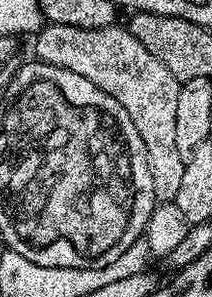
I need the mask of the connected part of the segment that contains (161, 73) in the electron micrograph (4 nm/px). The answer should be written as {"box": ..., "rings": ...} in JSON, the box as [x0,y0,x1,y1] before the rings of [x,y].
{"box":[34,23,185,204],"rings":[[[47,23],[35,39],[34,58],[40,63],[57,65],[73,73],[81,73],[97,89],[109,93],[117,105],[129,113],[129,121],[137,125],[149,161],[149,178],[153,180],[156,204],[169,203],[178,197],[181,177],[185,170],[185,157],[177,153],[177,93],[179,80],[130,35],[126,26],[116,25],[101,29],[81,29],[73,25]]]}

